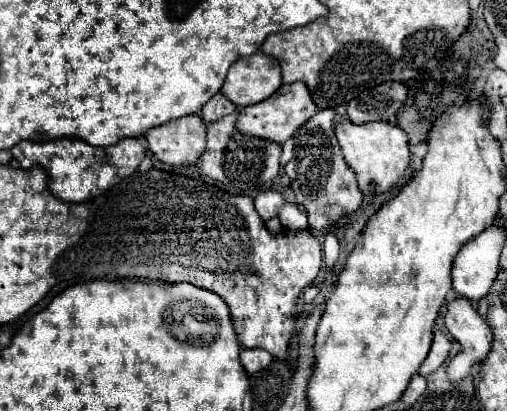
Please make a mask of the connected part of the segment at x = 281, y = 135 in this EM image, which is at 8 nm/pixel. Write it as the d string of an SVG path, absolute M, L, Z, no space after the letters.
M289 83L289 85L281 85L281 89L277 89L269 99L257 105L245 107L237 119L237 129L245 135L263 137L275 143L285 143L315 113L317 113L317 105L313 103L313 97L309 95L309 89L305 87L305 83Z

